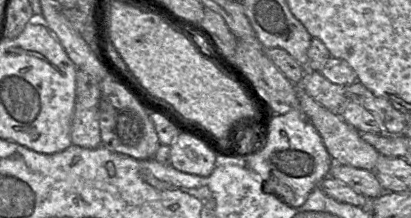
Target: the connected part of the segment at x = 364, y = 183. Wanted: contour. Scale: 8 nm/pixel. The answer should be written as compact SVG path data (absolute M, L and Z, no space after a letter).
M333 161L329 177L350 186L369 200L374 200L385 192L373 171L335 164Z

